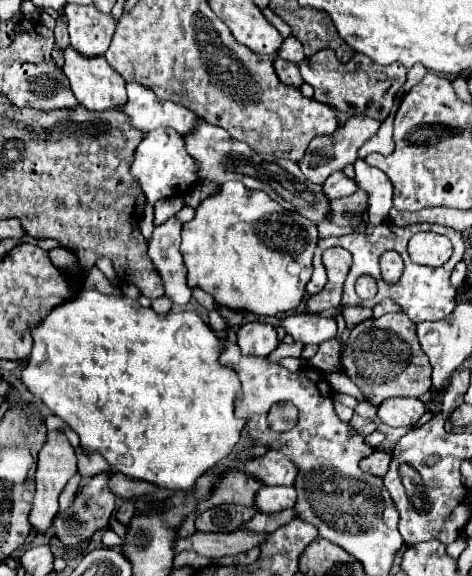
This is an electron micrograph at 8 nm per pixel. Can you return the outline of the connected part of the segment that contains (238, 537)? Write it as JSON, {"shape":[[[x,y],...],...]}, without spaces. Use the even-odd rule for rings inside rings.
{"shape":[[[237,530],[231,534],[223,532],[195,532],[187,538],[175,538],[173,552],[179,554],[183,550],[193,550],[205,558],[219,556],[235,556],[259,546],[265,540],[265,534],[247,534],[245,530]]]}

